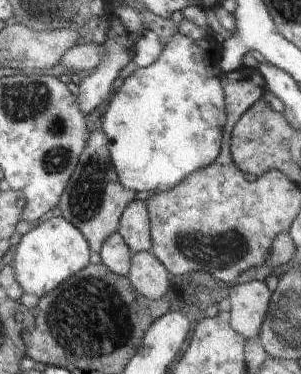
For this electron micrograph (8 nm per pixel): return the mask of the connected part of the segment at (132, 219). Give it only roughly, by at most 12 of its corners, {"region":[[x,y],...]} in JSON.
{"region":[[146,201],[126,207],[118,233],[132,254],[151,251]]}

